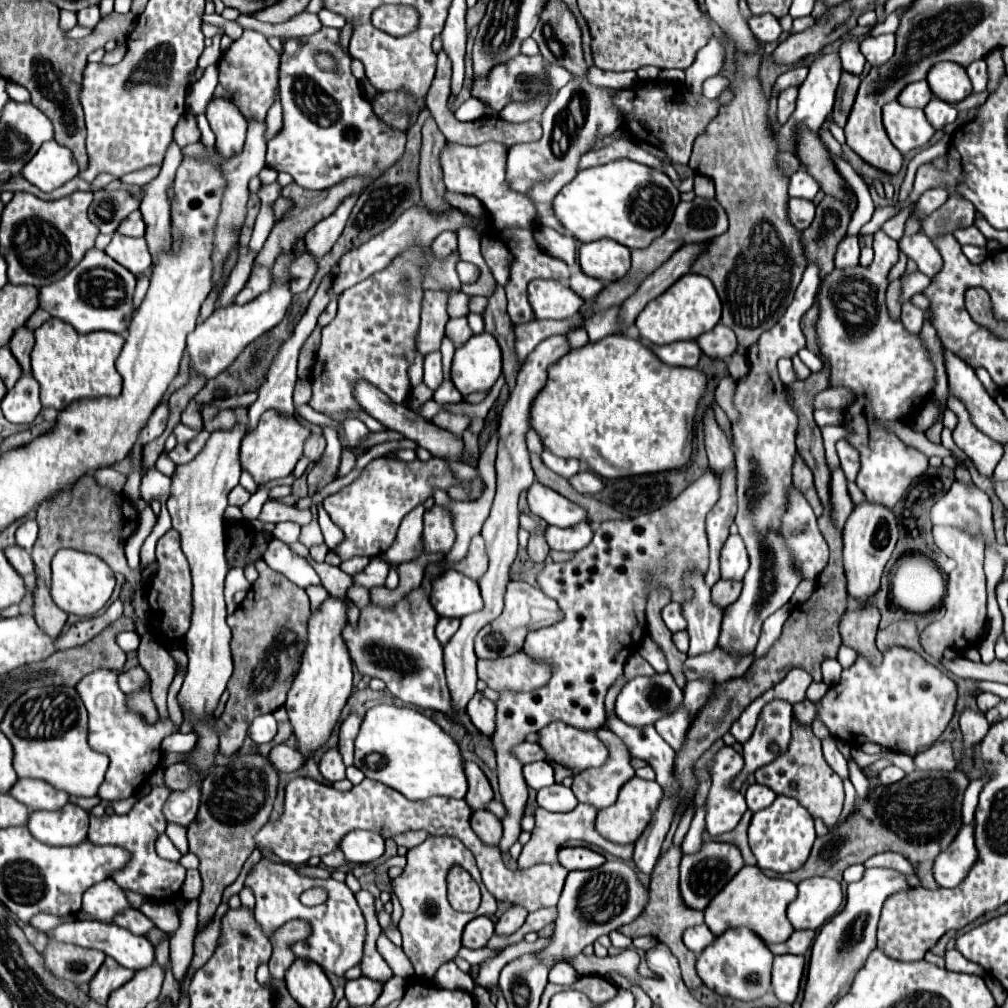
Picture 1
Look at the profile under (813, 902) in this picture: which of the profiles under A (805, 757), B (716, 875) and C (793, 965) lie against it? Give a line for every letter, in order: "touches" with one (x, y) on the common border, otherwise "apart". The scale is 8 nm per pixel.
A: apart
B: apart
C: apart

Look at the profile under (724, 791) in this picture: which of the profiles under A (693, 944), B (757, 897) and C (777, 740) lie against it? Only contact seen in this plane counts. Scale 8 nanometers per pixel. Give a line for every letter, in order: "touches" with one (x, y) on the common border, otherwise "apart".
A: apart
B: apart
C: touches (740, 773)

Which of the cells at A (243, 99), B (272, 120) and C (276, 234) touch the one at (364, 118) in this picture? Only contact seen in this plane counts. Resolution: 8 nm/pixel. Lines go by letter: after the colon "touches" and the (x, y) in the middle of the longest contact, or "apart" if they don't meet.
A: touches (278, 70)
B: touches (282, 118)
C: touches (332, 186)

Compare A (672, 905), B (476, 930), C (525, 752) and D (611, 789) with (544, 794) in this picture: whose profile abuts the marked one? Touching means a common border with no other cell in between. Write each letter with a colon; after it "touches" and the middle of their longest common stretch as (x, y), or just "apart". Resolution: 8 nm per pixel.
A: apart
B: apart
C: apart
D: touches (575, 795)

